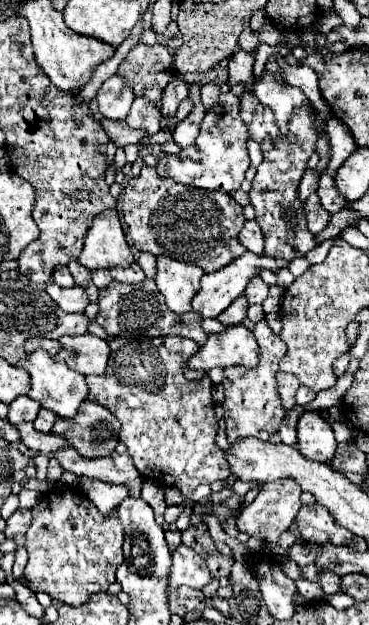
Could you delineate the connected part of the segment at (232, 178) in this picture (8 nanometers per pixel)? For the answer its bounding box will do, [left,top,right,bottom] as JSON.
[156,92,250,192]

